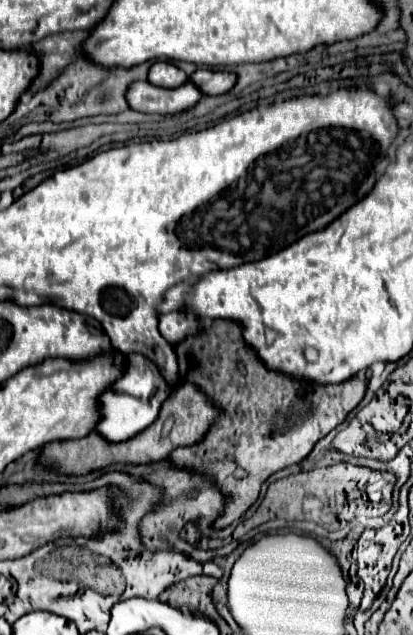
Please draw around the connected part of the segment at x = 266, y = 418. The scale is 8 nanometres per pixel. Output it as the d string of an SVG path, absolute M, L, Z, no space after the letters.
M221 319L205 321L205 327L197 335L187 337L183 343L175 345L175 355L179 363L179 383L189 381L197 385L207 395L207 399L219 407L219 417L215 419L215 425L209 427L209 431L199 443L195 443L193 447L175 449L169 455L169 461L175 469L187 469L205 477L213 477L215 487L227 497L225 511L221 517L215 519L213 529L225 529L233 521L237 521L257 501L261 483L269 475L305 459L313 449L313 445L329 431L333 431L339 423L343 423L349 411L357 407L357 403L365 395L367 385L357 377L339 385L311 385L293 381L279 373L271 373L243 343L241 327L233 321L221 321Z

